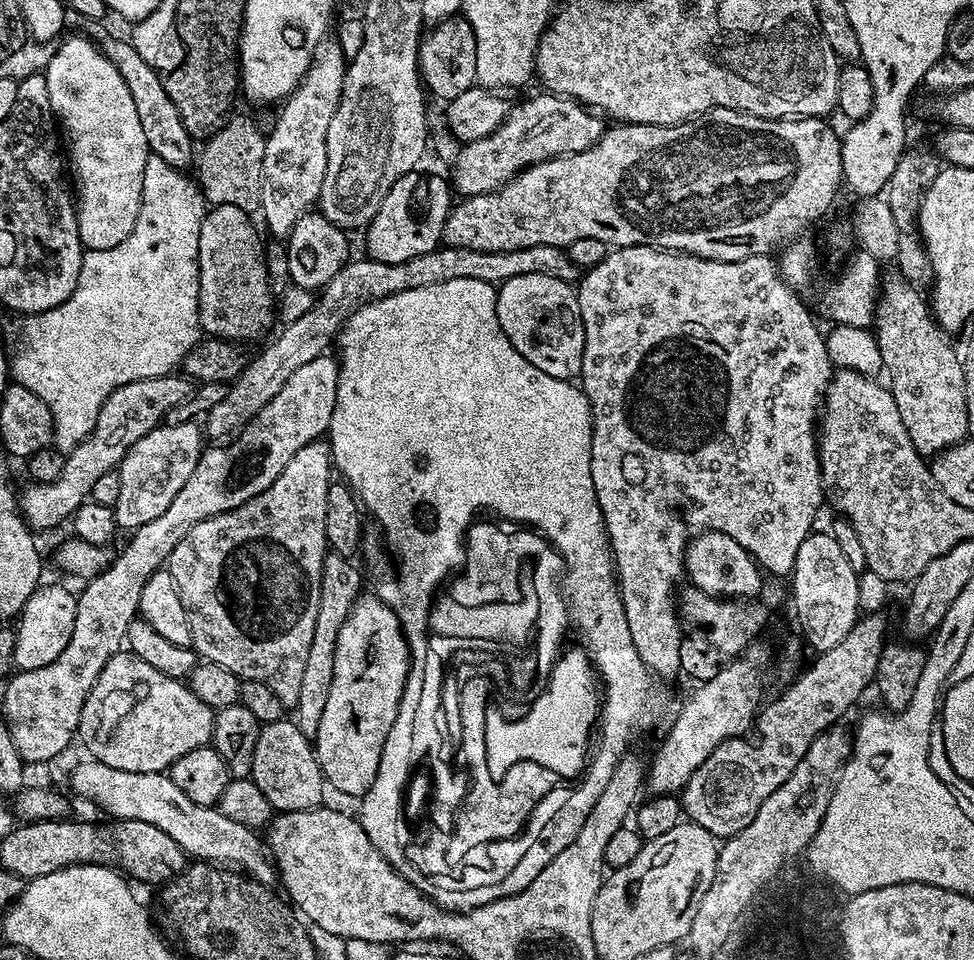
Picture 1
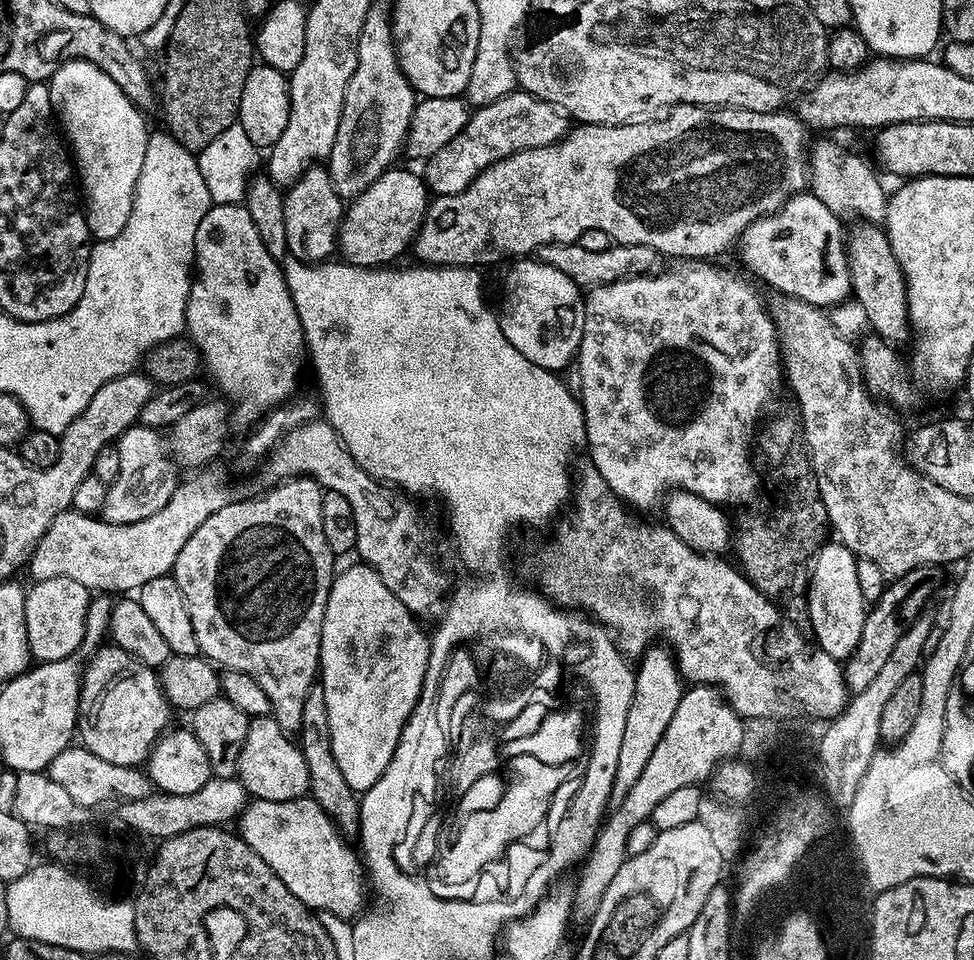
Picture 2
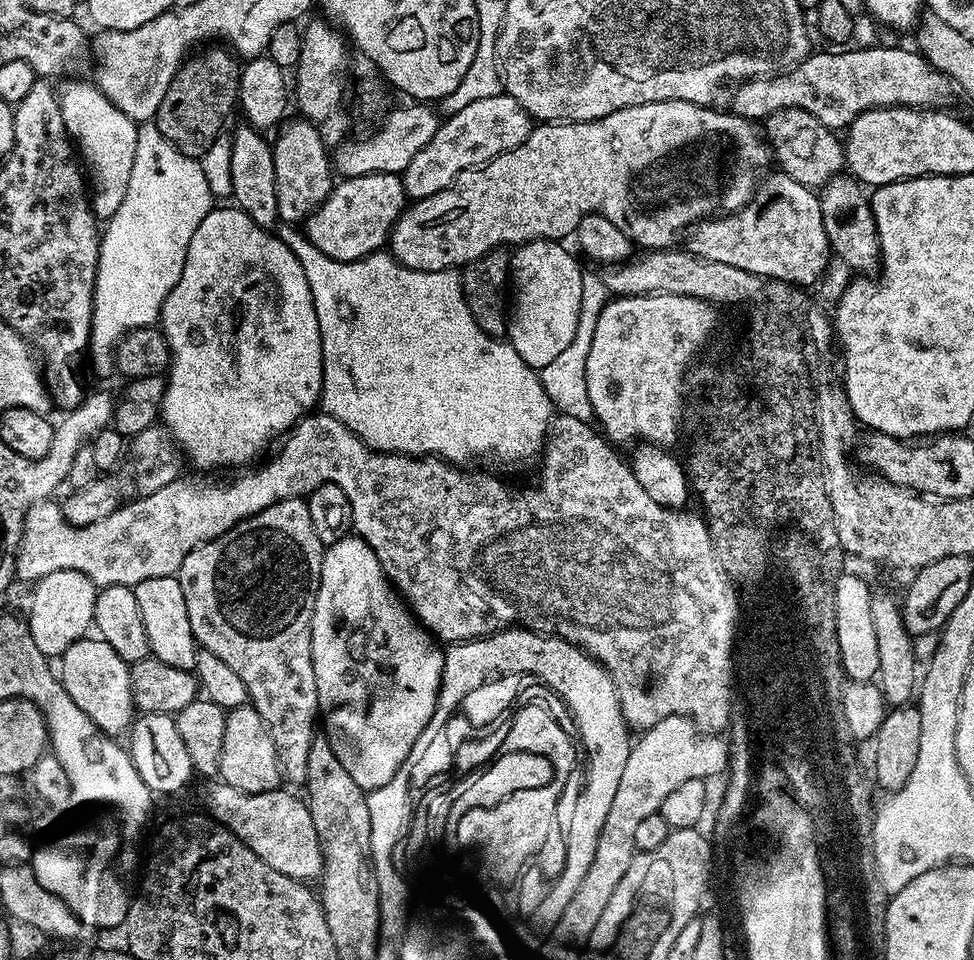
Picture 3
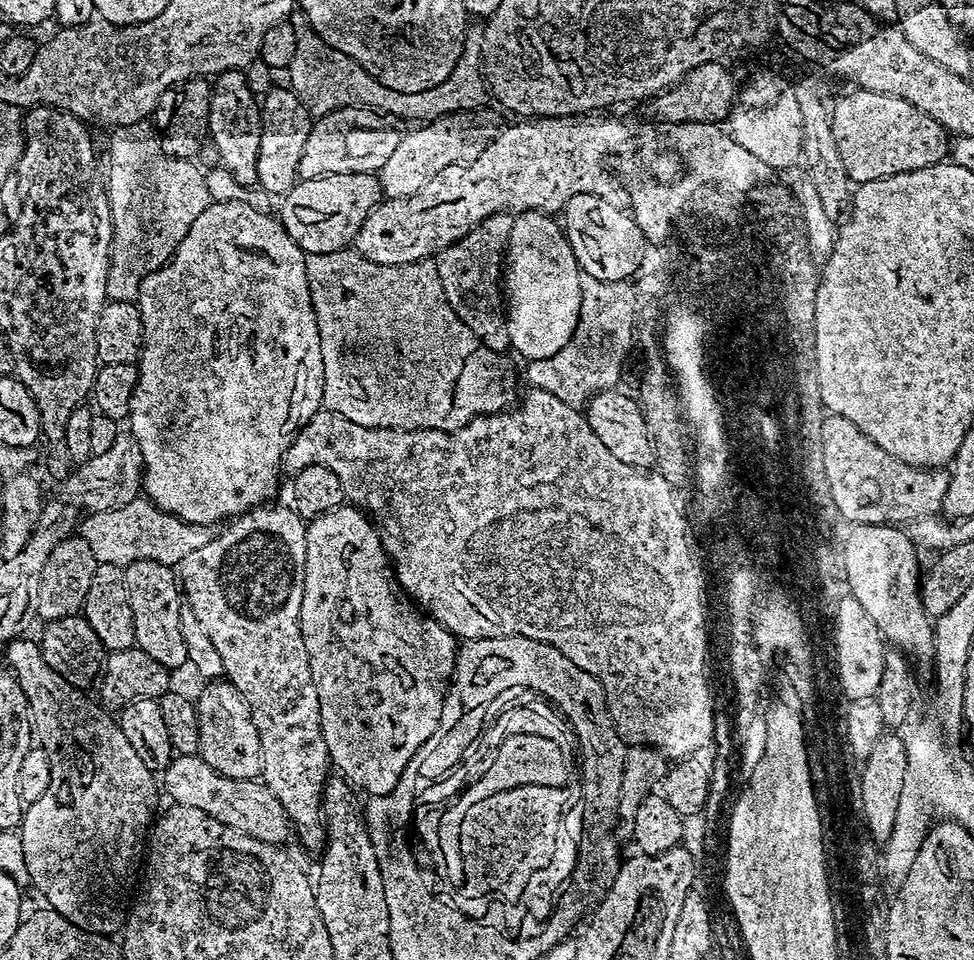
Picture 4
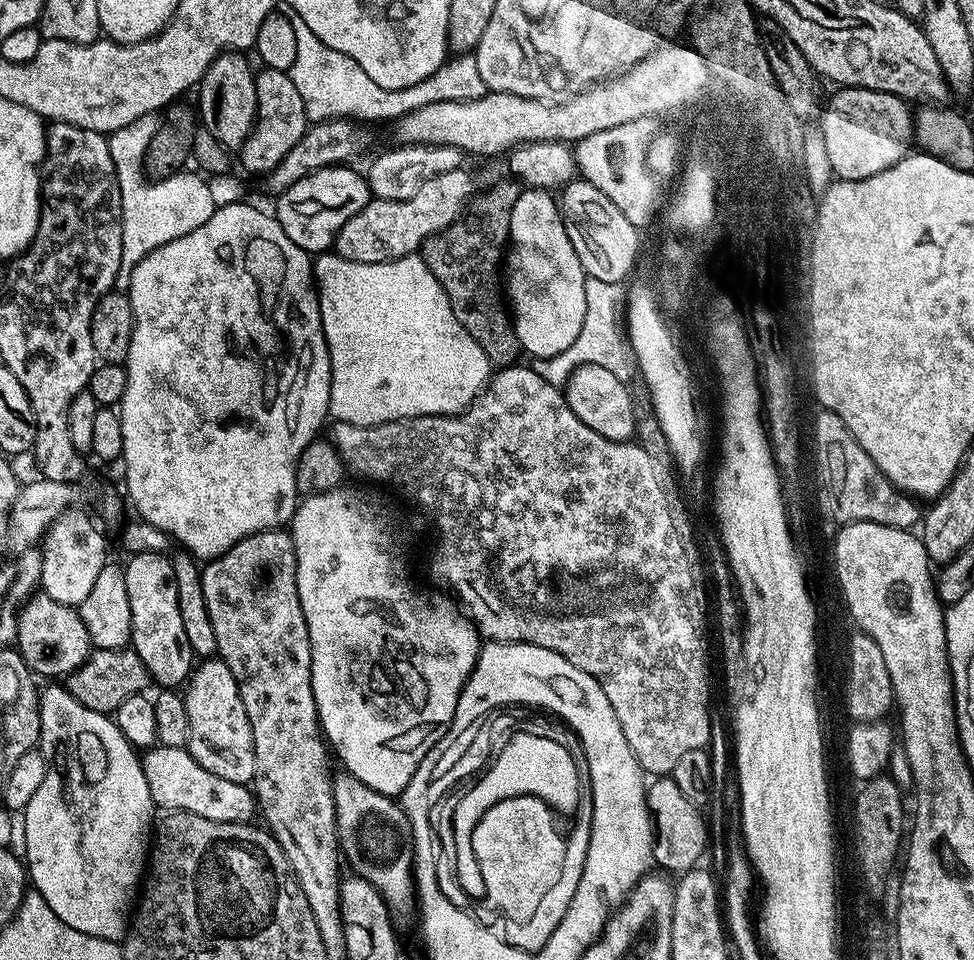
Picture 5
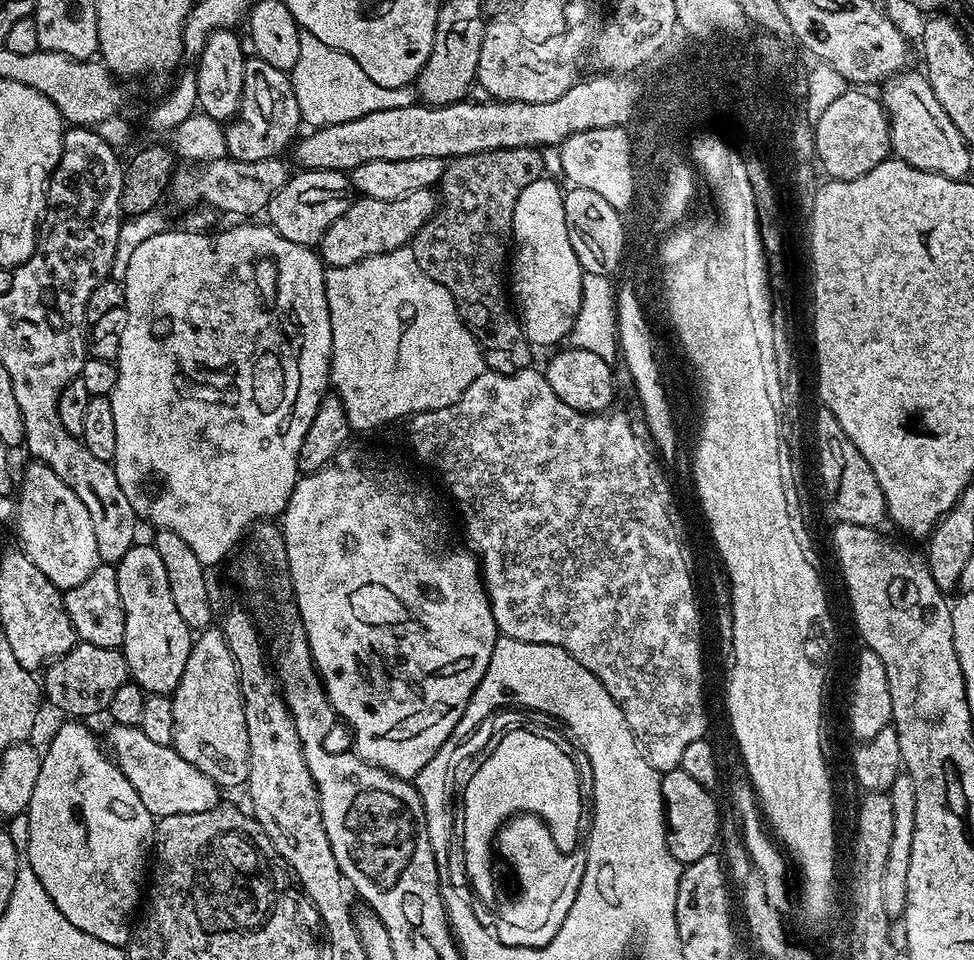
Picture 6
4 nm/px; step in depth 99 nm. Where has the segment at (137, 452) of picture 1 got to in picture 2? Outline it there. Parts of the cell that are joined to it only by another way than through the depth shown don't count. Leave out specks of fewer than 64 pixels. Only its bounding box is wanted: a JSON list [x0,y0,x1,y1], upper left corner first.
[102,426,178,524]

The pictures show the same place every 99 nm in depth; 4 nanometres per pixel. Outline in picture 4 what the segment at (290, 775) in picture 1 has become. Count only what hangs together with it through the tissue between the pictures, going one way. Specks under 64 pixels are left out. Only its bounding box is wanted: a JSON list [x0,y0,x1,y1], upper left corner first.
[195,682,261,780]

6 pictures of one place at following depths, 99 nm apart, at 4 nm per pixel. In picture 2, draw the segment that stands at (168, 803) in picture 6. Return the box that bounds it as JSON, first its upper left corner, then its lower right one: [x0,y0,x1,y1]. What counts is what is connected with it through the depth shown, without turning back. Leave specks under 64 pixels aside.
[238,795,366,921]

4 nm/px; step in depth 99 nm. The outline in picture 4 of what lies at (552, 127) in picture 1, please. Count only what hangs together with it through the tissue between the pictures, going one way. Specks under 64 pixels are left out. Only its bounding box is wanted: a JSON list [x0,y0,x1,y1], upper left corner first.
[379,110,498,200]

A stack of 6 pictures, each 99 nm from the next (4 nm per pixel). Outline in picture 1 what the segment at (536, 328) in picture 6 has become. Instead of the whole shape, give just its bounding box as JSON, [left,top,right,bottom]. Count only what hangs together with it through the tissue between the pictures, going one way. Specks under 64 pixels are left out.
[496,274,584,381]

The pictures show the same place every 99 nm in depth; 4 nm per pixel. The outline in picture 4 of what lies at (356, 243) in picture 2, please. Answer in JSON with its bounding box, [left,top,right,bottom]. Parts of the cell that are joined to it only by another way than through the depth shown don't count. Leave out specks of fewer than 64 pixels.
[278,174,382,256]

